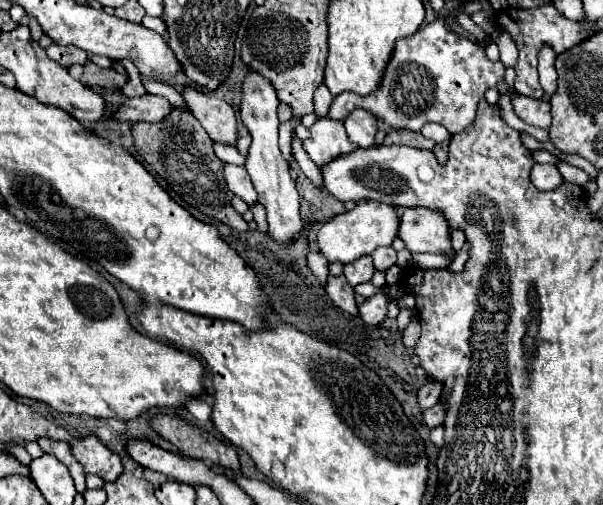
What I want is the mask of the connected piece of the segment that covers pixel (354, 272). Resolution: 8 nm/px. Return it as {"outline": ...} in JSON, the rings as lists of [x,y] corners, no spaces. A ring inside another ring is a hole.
{"outline":[[[360,256],[354,262],[344,264],[344,276],[350,282],[350,286],[358,286],[364,282],[370,282],[374,274],[374,266],[372,266],[372,258],[370,256]]]}

